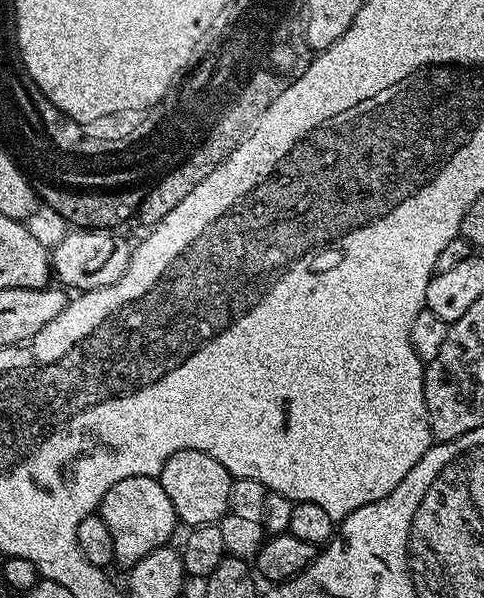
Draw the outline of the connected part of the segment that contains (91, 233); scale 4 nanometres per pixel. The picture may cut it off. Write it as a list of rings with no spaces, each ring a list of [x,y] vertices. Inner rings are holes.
[[[109,229],[72,230],[52,248],[50,263],[53,275],[66,288],[76,292],[101,289],[113,285],[122,274],[132,257],[133,245],[127,244],[117,231]]]

